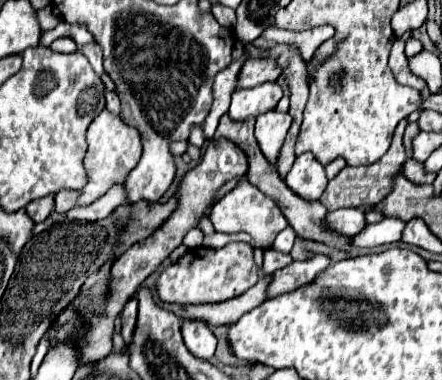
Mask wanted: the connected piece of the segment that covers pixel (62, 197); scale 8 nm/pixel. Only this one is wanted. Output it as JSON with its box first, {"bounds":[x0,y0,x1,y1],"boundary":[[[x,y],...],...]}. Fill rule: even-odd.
{"bounds":[54,110,142,214],"boundary":[[[108,110],[100,112],[88,128],[88,152],[84,158],[84,166],[88,170],[90,182],[80,192],[70,192],[70,190],[58,192],[54,198],[54,210],[58,214],[64,214],[74,206],[92,204],[94,200],[104,196],[110,186],[122,184],[124,176],[130,174],[130,170],[140,162],[140,156],[142,156],[142,144],[140,144],[138,130],[134,130],[134,126],[122,122],[118,116],[110,114]]]}

